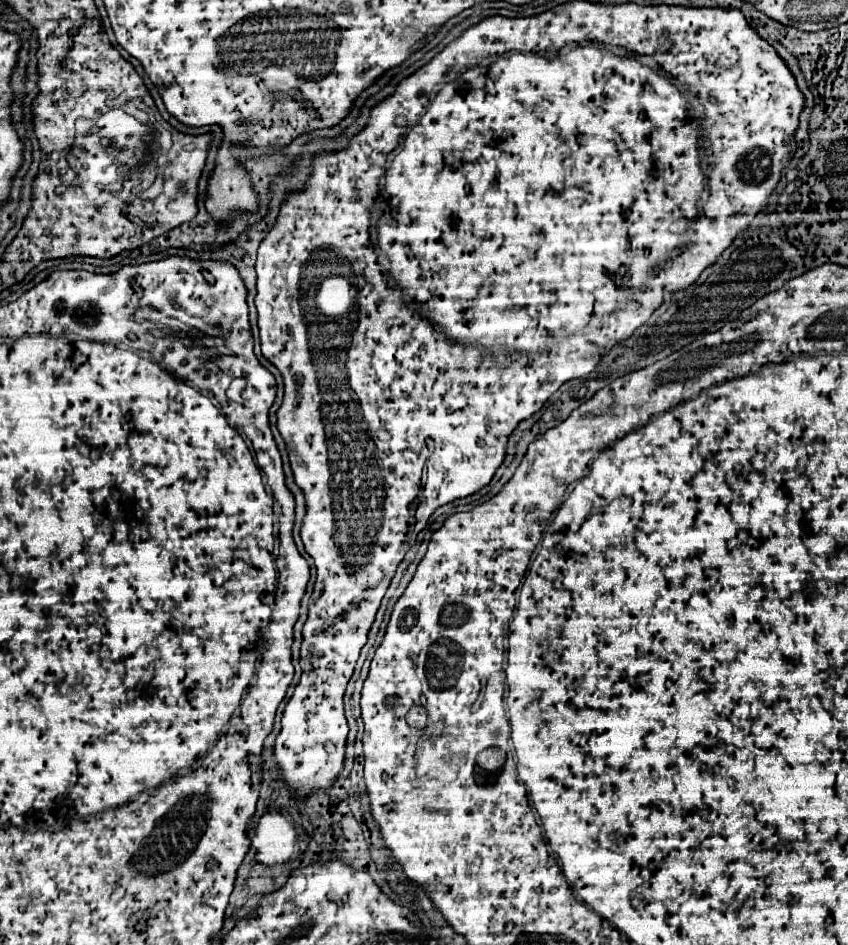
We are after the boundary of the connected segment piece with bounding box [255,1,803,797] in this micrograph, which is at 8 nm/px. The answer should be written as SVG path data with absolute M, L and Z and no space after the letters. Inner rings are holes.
M571 1L571 3L563 5L563 7L557 9L557 11L547 11L547 13L535 15L535 17L507 19L507 17L495 15L495 17L483 19L479 25L467 29L459 39L455 39L451 45L447 45L429 65L421 67L417 73L413 73L411 77L403 79L403 81L399 83L397 91L395 91L389 99L381 101L381 103L371 111L369 125L367 125L359 135L353 137L349 149L343 149L343 151L339 151L339 153L323 153L323 155L317 155L317 157L315 157L313 175L311 175L311 179L309 179L305 191L301 191L301 193L291 193L291 195L287 197L287 201L285 201L283 207L281 207L281 213L279 213L279 219L277 219L275 227L267 233L267 237L263 239L263 243L261 243L261 247L259 247L259 255L257 255L257 297L255 297L255 305L257 305L257 313L259 313L257 323L259 323L259 343L261 343L261 351L263 351L265 359L269 359L269 361L279 369L279 373L283 375L283 381L285 381L285 397L283 397L283 403L281 403L281 407L279 407L279 411L277 411L277 419L279 419L279 421L277 421L277 427L279 427L279 431L281 431L285 443L287 443L287 453L289 453L289 461L291 461L291 469L293 469L295 483L301 487L301 491L303 491L303 495L305 495L307 513L305 513L305 519L303 519L303 525L301 525L301 539L303 539L305 551L313 557L315 567L317 567L317 581L315 581L315 589L313 589L311 601L309 601L309 617L307 617L307 621L305 621L305 625L303 625L303 643L301 643L301 669L303 669L303 675L301 675L301 681L299 681L299 685L295 687L295 691L293 691L293 695L291 695L291 699L289 699L289 703L287 703L287 707L285 707L285 711L283 711L283 719L281 719L283 729L281 729L281 733L277 735L277 741L275 741L275 759L279 761L279 767L281 767L281 771L283 771L283 777L285 777L287 785L295 789L297 797L307 795L313 787L329 787L329 785L335 781L337 773L343 769L345 739L347 739L347 733L349 733L347 719L345 719L345 713L343 713L343 695L345 695L345 687L347 687L347 683L349 683L349 679L351 679L351 675L353 675L353 669L355 669L355 663L357 663L357 659L359 659L361 647L367 643L367 633L369 633L369 629L371 629L371 623L373 623L373 619L375 619L375 613L377 613L377 609L379 609L379 603L381 603L381 599L383 599L383 595L385 595L385 591L387 591L387 587L389 587L389 583L391 583L391 579L393 579L393 575L395 575L395 569L397 569L397 565L403 561L403 557L405 557L405 553L409 551L409 547L415 543L417 533L427 525L427 519L431 517L431 513L433 513L437 507L441 507L441 505L445 505L445 503L449 503L449 501L455 501L455 499L461 499L461 497L469 497L469 495L477 493L479 489L483 489L485 485L489 485L489 481L493 479L497 467L503 463L505 447L507 447L507 437L511 435L511 431L517 427L519 421L523 421L523 419L531 417L533 413L537 413L537 411L543 407L543 403L545 403L565 381L575 379L575 377L583 377L583 375L591 373L591 371L599 365L601 355L605 355L609 347L613 347L617 341L627 339L637 327L643 325L643 321L645 321L647 317L651 317L651 313L663 303L663 293L687 289L687 287L701 275L701 271L703 271L705 267L709 267L709 265L713 265L713 263L717 261L717 257L733 243L735 235L747 227L747 223L729 223L729 217L733 217L733 215L757 215L757 211L761 211L761 209L765 207L767 197L771 195L771 191L773 191L775 185L779 183L781 169L789 163L789 159L793 157L793 153L795 153L795 149L797 149L795 139L793 139L793 133L795 133L795 129L797 129L797 125L799 125L799 113L801 113L801 111L803 111L803 95L801 95L801 91L799 91L799 87L797 87L797 83L795 83L795 77L791 75L789 67L787 67L787 65L783 63L783 59L775 53L775 49L773 49L767 41L763 41L763 39L753 31L753 27L749 27L749 23L745 21L745 17L743 17L741 11L737 11L737 9L719 9L719 7L717 7L717 9L687 9L687 7L667 7L667 5L659 5L659 7L639 7L639 5L635 5L635 3L627 3L627 5L595 5L595 3L587 3L587 1ZM589 41L597 41L597 43L601 43L601 45L617 45L617 47L621 47L623 51L629 51L629 55L653 55L653 53L657 53L657 57L655 57L657 65L663 69L663 73L665 73L667 77L679 79L679 89L677 89L669 79L659 77L655 71L651 71L649 67L641 65L635 57L617 57L617 55L613 55L611 51L607 51L607 49L603 49L603 47L589 47L589 45L585 45L585 47L575 47L575 49L571 49L571 51L561 51L561 53L557 53L559 49L563 49L563 47L567 47L567 45L583 45L583 43L589 43ZM505 53L515 53L515 55L511 55L511 57L499 57L499 59L497 59L495 63L491 63L489 67L477 67L477 65L481 65L481 63L487 63L489 57L505 55ZM681 91L683 91L683 93L693 93L693 95L699 99L699 103L705 107L705 117L703 117L705 135L703 135L703 141L705 141L707 145L701 145L701 139L697 137L697 123L699 123L699 121L693 119L693 115L689 115L691 109L689 109L687 99L685 99L685 95L683 95ZM401 143L403 143L401 153L397 153L397 157L393 159L391 169L387 171L385 195L387 195L387 203L391 205L391 211L384 211L384 205L382 205L382 217L379 223L377 223L379 235L381 235L381 249L379 249L379 237L377 237L377 229L375 229L375 219L371 219L373 201L375 201L375 197L377 197L377 193L379 193L381 177L385 175L385 171L379 171L379 169L385 169L387 155L389 155L391 151L395 151ZM701 147L705 147L705 151L707 151L705 177L707 177L707 191L709 191L709 197L707 197L707 203L703 205L703 209L701 209L701 213L699 213L699 201L701 201L701 197L703 197L701 167L699 167L699 151L701 151ZM697 213L699 213L701 221L695 223ZM337 261L347 261L347 269L343 269L343 265L335 265ZM349 261L351 261L351 267L353 267L351 281L353 281L353 285L355 285L355 289L357 289L357 295L355 295L355 299L353 299L353 311L349 311L347 315L341 315L341 317L333 317L333 319L329 319L329 317L325 317L325 319L311 319L311 317L309 317L307 323L305 323L305 317L303 317L303 313L301 313L301 303L299 303L303 277L305 277L305 279L307 279L307 275L309 275L309 277L315 277L315 275L317 275L317 277L323 277L325 273L327 273L327 277L329 277L329 273L331 273L331 275L341 275L341 273L345 273L345 271L347 271L345 277L349 277ZM409 267L415 267L415 271L421 269L421 283L417 285L417 275L415 275L415 285L413 285L413 283L407 283L407 287L415 287L415 289L419 287L421 291L429 291L429 289L435 287L435 289L439 289L441 301L435 303L435 299L433 299L431 305L417 305L417 307L415 307L413 299L401 289L401 277L403 277L401 273L409 273L409 271L405 271L405 269L409 269ZM505 349L537 349L537 351L533 351L533 353L511 351L511 355L507 355L507 357L505 357L505 355L501 355L501 357L491 355L491 353L505 353Z

